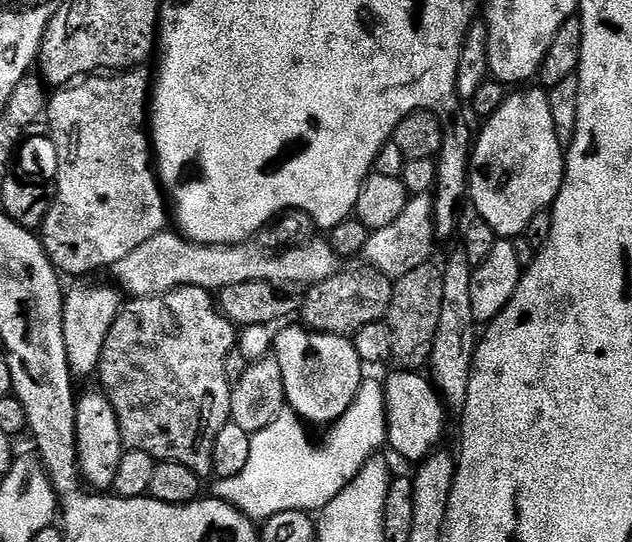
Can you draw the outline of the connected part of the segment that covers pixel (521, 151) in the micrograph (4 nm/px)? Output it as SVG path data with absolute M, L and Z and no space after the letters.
M520 88L509 93L502 108L498 108L498 112L481 125L484 127L475 135L470 165L466 170L468 194L470 202L476 205L473 206L475 213L484 217L493 232L504 240L519 239L530 220L534 220L538 212L551 207L564 183L566 150L563 145L560 147L560 134L556 131L556 118L552 115L552 102L548 99L549 91L544 88L528 89L532 88Z

